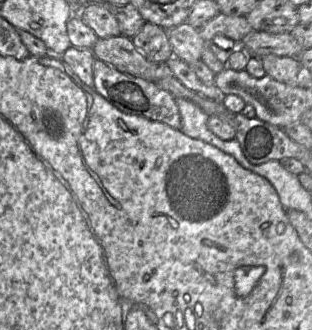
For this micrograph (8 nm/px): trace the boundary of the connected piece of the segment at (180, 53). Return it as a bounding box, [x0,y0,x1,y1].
[164,22,207,64]

